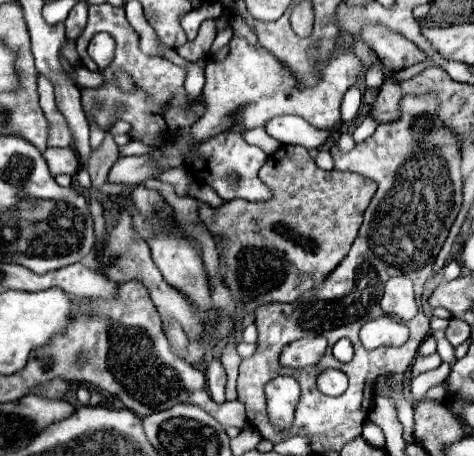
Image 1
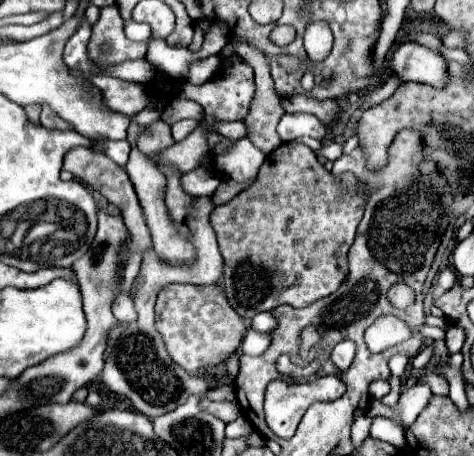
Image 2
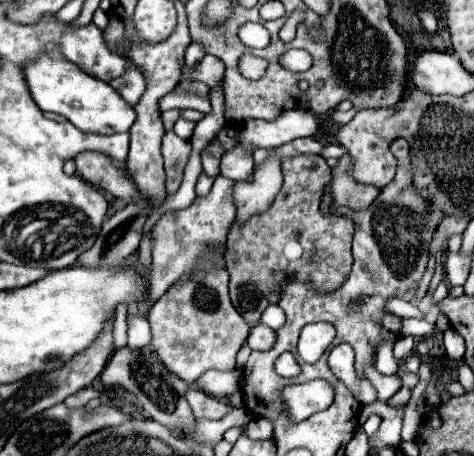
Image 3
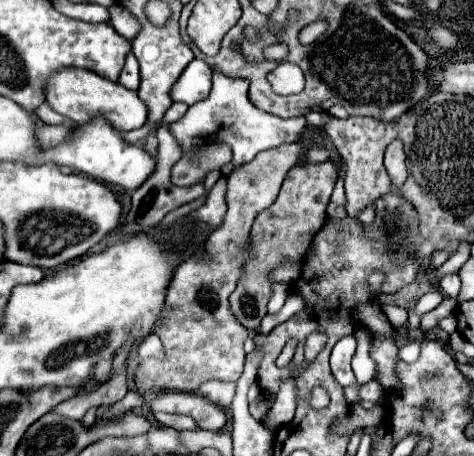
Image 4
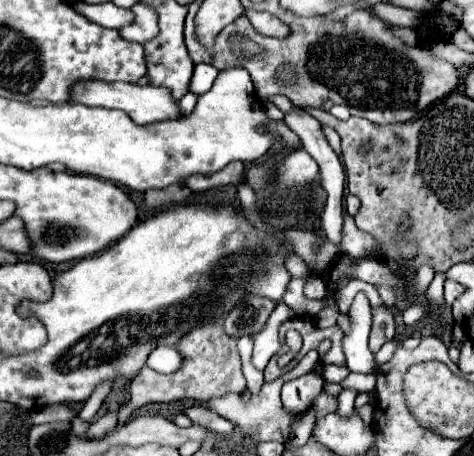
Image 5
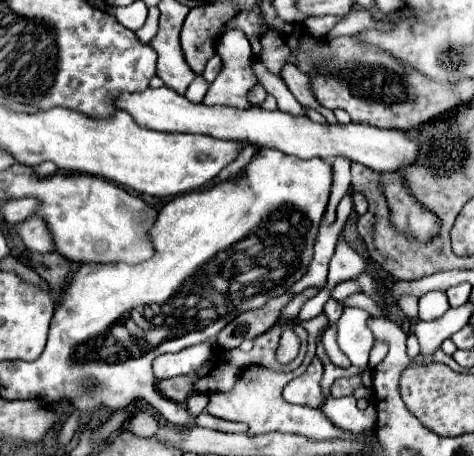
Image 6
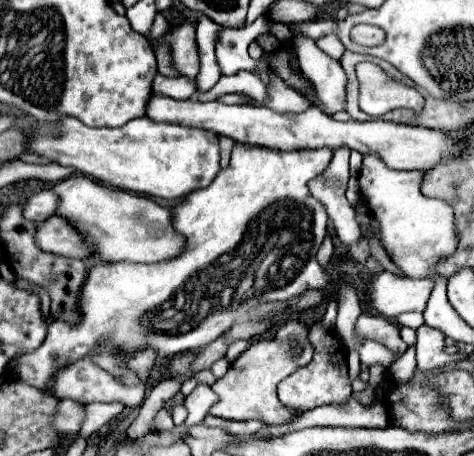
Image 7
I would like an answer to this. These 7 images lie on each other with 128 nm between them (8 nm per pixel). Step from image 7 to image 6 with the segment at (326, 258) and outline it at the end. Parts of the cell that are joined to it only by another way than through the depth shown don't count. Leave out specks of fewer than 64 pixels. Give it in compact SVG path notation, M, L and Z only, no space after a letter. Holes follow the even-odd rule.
M336 156L336 160L332 162L332 169L333 182L325 213L325 218L329 224L336 220L336 208L350 188L350 162L344 160L344 156Z

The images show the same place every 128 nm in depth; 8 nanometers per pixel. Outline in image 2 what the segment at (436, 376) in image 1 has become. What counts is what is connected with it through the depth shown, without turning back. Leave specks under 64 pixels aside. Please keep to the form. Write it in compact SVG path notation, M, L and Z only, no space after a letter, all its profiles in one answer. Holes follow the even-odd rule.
M424 382L414 384L412 388L408 388L400 394L400 400L396 404L398 418L392 418L392 420L398 420L398 422L402 422L404 428L408 428L416 420L416 416L426 408L430 398L432 398L432 392L430 392L428 384L424 384Z

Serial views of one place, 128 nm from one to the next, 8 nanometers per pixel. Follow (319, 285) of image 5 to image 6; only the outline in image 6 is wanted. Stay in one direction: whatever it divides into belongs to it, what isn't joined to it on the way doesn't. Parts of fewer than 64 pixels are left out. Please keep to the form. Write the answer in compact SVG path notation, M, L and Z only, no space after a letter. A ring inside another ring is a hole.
M306 288L304 292L300 292L296 298L292 298L292 300L284 306L284 310L282 310L282 314L280 314L280 320L284 320L284 322L296 320L300 308L304 306L304 302L310 300L310 298L314 298L318 292L320 292L320 288Z

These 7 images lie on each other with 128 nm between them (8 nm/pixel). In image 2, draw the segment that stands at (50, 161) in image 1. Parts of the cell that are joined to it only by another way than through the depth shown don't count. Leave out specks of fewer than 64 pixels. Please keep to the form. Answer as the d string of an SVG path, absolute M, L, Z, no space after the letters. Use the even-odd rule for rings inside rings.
M78 146L78 148L72 148L66 152L64 156L64 164L62 164L62 170L68 170L72 172L78 180L90 184L94 190L98 190L106 200L110 200L112 204L116 204L122 212L122 220L130 232L126 244L124 244L124 252L126 254L144 254L148 248L152 248L152 240L150 240L150 232L144 224L144 216L142 216L142 208L138 204L138 198L136 198L136 192L134 192L134 186L126 174L126 170L122 166L118 166L116 162L112 162L106 154L94 154L90 148L84 148L84 146ZM166 284L158 294L156 314L164 314L164 324L156 324L156 328L164 338L168 354L190 374L196 374L196 370L200 368L224 362L238 348L246 332L244 320L230 308L220 284Z

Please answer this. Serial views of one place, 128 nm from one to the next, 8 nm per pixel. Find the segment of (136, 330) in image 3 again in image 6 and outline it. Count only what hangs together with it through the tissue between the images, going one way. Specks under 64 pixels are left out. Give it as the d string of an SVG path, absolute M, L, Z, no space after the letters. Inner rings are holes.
M202 342L190 348L184 348L176 354L164 354L158 356L154 360L154 376L156 378L174 378L174 376L182 376L182 374L190 374L194 370L198 370L208 358L210 354L216 350L218 346L214 342Z

